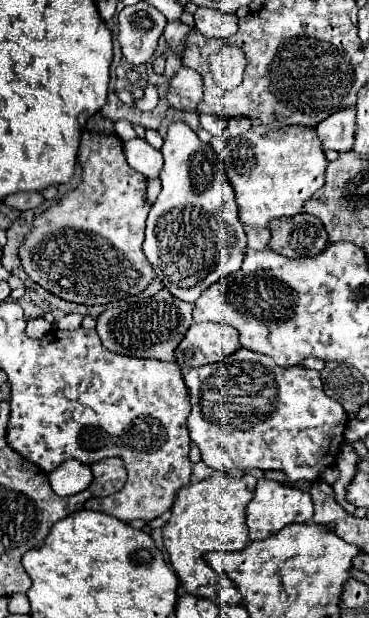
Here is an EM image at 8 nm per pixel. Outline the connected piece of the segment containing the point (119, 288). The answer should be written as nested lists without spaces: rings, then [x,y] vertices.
[[[85,130],[81,136],[79,162],[83,166],[81,184],[35,218],[33,230],[25,238],[25,246],[19,250],[23,268],[39,286],[77,304],[109,304],[135,296],[153,280],[153,268],[141,250],[145,220],[151,206],[147,200],[147,178],[127,164],[123,142],[111,134],[91,134]]]

